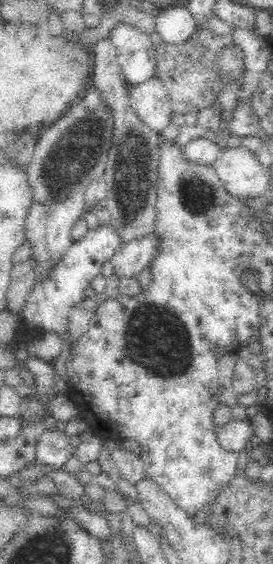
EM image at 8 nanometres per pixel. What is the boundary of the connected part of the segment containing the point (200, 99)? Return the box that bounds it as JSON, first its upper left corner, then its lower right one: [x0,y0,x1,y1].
[156,16,237,118]

